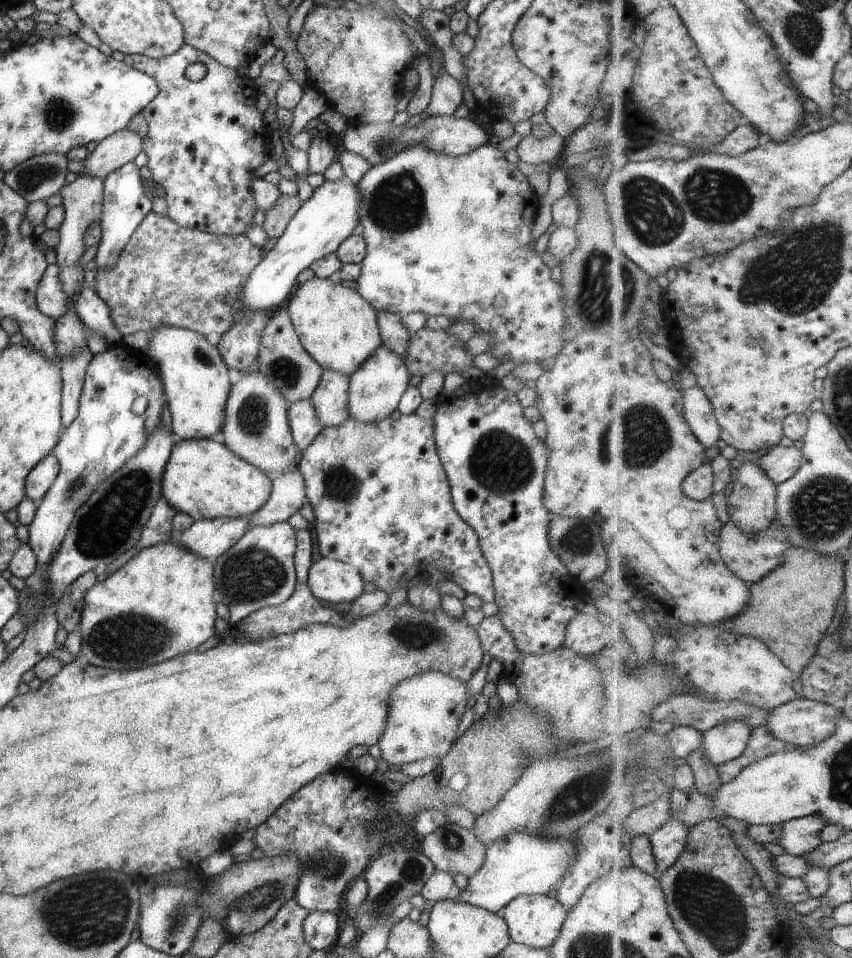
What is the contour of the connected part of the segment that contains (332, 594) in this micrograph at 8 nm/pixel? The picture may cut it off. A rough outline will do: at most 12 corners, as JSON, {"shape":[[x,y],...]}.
{"shape":[[327,557],[311,563],[306,583],[323,602],[362,593],[359,571]]}

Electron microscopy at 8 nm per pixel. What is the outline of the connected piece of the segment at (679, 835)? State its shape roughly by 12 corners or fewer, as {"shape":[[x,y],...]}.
{"shape":[[669,819],[649,836],[666,873],[687,848],[690,828]]}

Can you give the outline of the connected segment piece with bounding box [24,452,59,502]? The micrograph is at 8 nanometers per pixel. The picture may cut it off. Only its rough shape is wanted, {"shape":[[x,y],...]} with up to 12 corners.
{"shape":[[46,454],[24,480],[24,494],[39,502],[57,476]]}

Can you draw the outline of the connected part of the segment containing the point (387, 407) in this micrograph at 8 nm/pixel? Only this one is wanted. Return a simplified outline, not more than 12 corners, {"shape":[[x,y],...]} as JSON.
{"shape":[[376,346],[348,376],[348,416],[380,421],[410,376]]}

